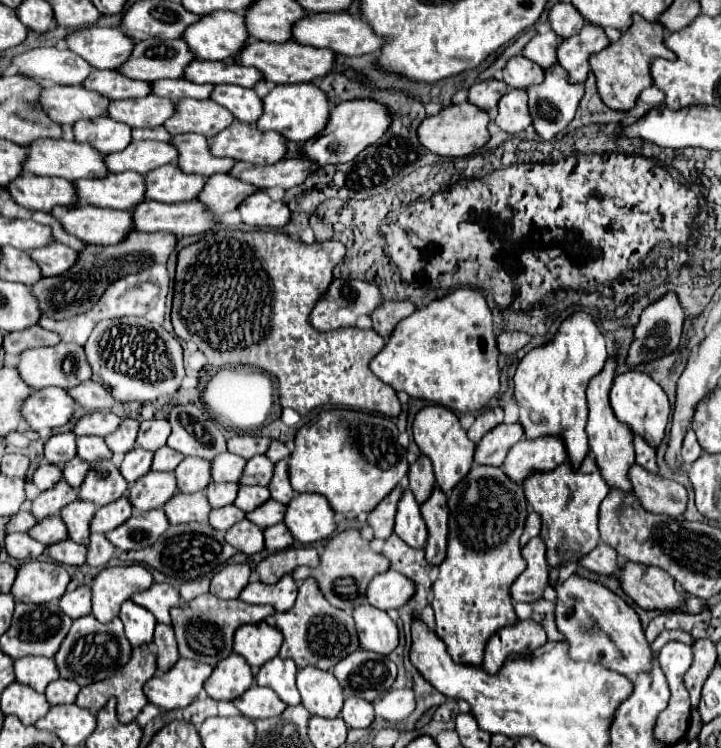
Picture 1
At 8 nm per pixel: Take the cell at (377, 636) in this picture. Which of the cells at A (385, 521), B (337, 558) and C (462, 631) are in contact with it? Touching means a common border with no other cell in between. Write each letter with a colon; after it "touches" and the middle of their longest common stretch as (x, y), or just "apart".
A: apart
B: touches (357, 606)
C: apart

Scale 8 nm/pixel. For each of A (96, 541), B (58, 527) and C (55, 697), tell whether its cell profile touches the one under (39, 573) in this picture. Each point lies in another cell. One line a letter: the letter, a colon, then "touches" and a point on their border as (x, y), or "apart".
A: apart
B: apart
C: apart

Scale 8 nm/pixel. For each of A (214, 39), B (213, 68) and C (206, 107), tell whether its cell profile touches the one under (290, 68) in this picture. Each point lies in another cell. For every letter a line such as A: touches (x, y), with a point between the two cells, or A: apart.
A: touches (241, 49)
B: touches (250, 66)
C: apart

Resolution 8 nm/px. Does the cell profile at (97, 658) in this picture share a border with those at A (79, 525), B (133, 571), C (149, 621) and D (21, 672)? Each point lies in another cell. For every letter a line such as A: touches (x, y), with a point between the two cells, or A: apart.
A: apart
B: touches (101, 621)
C: touches (124, 632)
D: touches (56, 666)

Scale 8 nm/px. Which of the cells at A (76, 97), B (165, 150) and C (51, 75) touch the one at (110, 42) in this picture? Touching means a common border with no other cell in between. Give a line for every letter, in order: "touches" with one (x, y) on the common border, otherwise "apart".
A: apart
B: apart
C: touches (78, 55)

